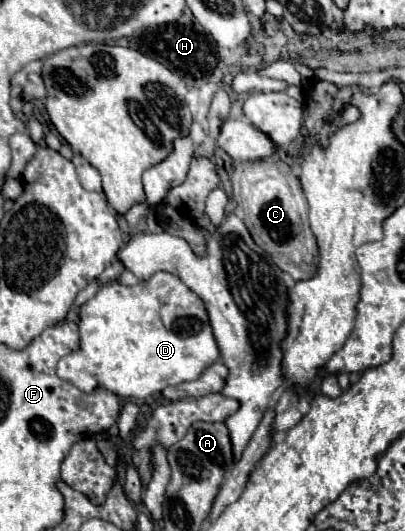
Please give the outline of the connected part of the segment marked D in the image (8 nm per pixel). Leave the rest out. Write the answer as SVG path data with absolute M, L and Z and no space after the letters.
M165 271L155 273L137 287L125 287L117 281L103 285L101 291L81 307L79 317L81 349L59 361L57 375L85 393L91 393L95 387L103 385L119 397L145 399L153 393L161 393L165 387L199 379L209 365L219 361L219 347L213 337L203 301L191 289L187 289L177 275Z

